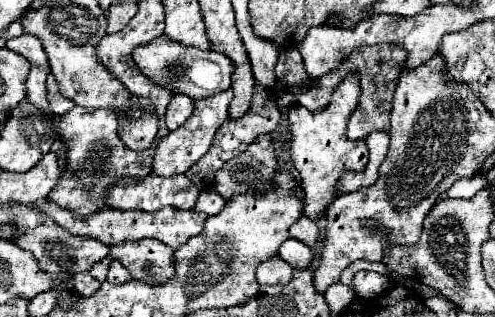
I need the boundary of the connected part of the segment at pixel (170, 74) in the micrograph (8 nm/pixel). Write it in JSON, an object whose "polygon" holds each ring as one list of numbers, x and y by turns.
{"polygon":[[160,36,158,40,152,40,146,46,140,46,138,50,134,50,134,60,138,64,138,68,154,82,170,88,172,92,182,92,192,96,194,100,200,98,208,98,212,94,218,94,222,90,230,88,230,76,236,68,236,64,216,52,216,50,198,50,198,48,188,48,182,46,166,36]]}

